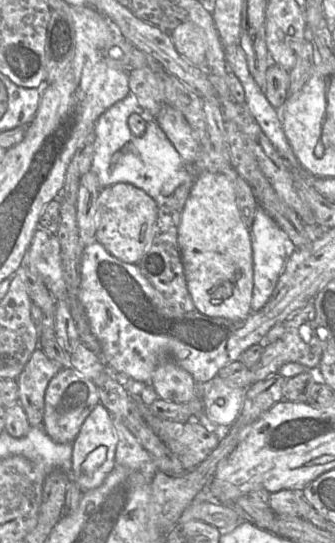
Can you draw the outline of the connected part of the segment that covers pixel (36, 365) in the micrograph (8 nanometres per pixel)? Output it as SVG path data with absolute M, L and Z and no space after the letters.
M37 348L18 376L18 402L31 427L43 427L45 393L51 379L62 368L61 364L51 360L41 348Z

